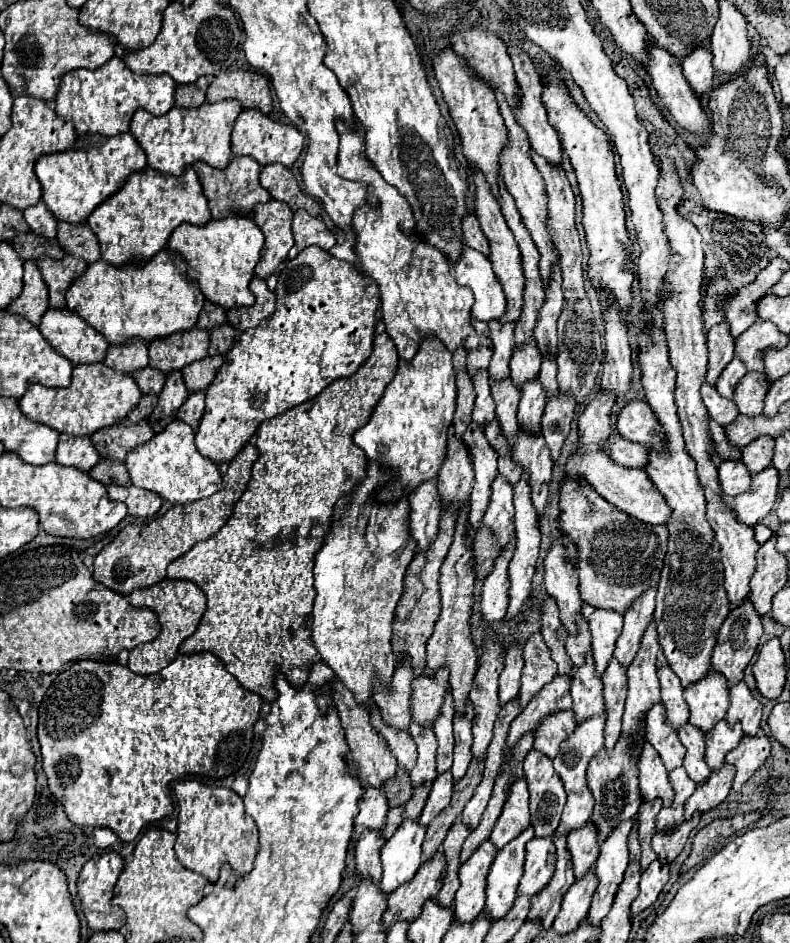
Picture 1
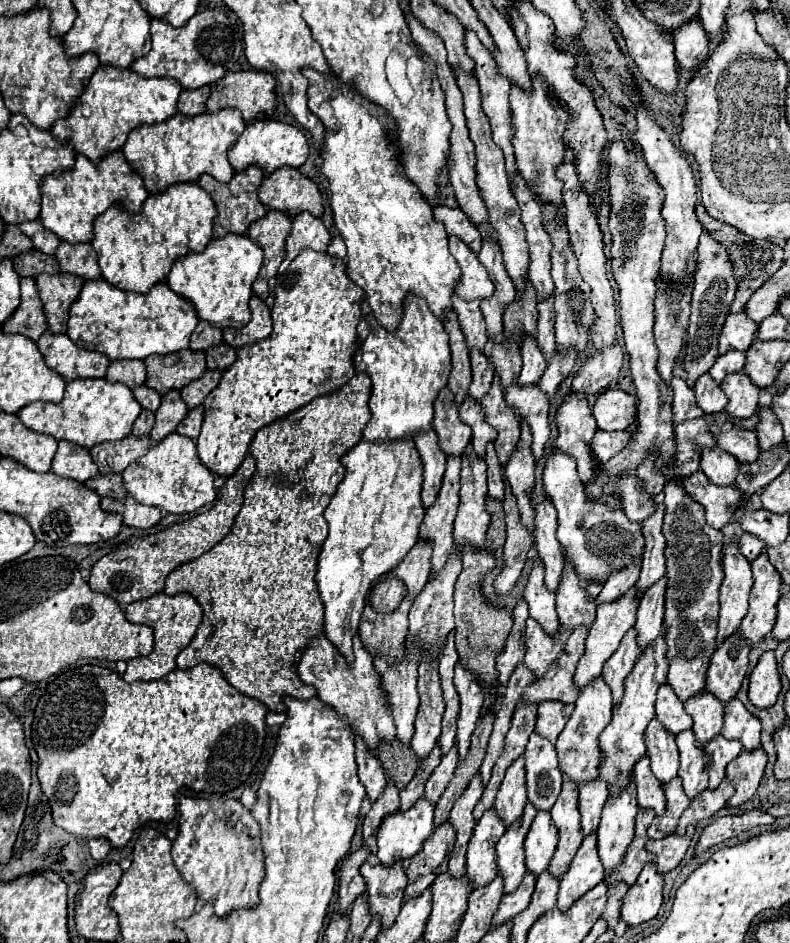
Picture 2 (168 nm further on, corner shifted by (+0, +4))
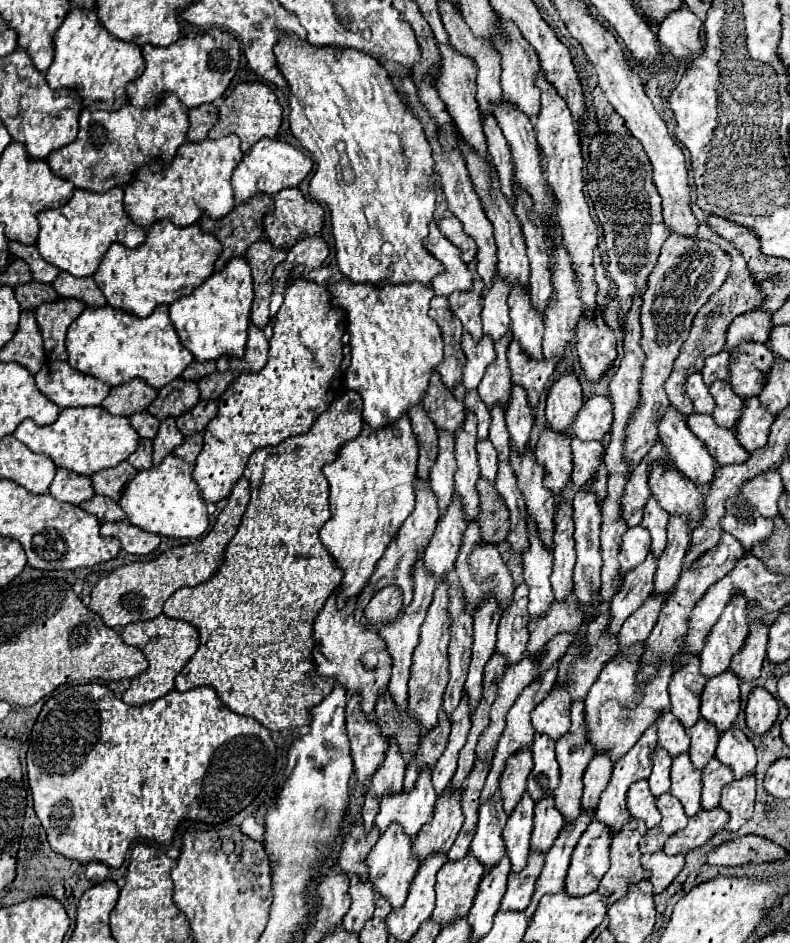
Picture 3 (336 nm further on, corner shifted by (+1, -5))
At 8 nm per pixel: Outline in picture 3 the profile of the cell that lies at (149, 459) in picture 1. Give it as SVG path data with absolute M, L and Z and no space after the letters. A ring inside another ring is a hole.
M173 453L169 457L165 457L161 461L161 465L153 465L151 469L139 471L135 475L135 479L125 487L125 493L119 499L121 509L125 511L127 519L133 521L133 525L151 531L151 533L159 533L165 537L175 537L175 539L197 539L201 537L207 527L209 527L209 515L207 515L207 505L197 489L197 483L191 479L191 465L177 459Z

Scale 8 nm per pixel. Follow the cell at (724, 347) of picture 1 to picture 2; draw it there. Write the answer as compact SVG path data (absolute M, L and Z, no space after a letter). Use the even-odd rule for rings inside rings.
M746 312L728 314L720 336L720 352L746 350L756 338L756 332L758 332L758 324L752 322L746 316Z

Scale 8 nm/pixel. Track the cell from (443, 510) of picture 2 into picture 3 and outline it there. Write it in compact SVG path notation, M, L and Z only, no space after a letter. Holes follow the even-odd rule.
M439 431L439 457L431 467L431 489L439 503L439 513L445 515L449 507L449 499L453 499L453 473L457 471L455 457L453 457L453 437L447 431Z

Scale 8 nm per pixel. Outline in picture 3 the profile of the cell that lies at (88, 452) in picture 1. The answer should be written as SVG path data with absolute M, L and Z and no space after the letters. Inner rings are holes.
M57 469L57 475L49 487L49 493L57 501L79 505L93 497L91 477L77 477L77 473L67 473L67 469Z

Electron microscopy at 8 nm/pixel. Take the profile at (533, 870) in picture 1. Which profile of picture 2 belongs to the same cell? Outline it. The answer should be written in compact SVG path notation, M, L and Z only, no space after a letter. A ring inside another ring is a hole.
M538 812L526 834L526 868L536 876L542 874L554 856L556 844L558 830L550 818L550 812Z

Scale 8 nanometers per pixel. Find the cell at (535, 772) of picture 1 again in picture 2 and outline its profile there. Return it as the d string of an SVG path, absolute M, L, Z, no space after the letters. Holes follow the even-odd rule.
M534 732L530 734L524 758L528 800L536 806L536 810L550 810L562 786L562 772L558 768L556 746Z

